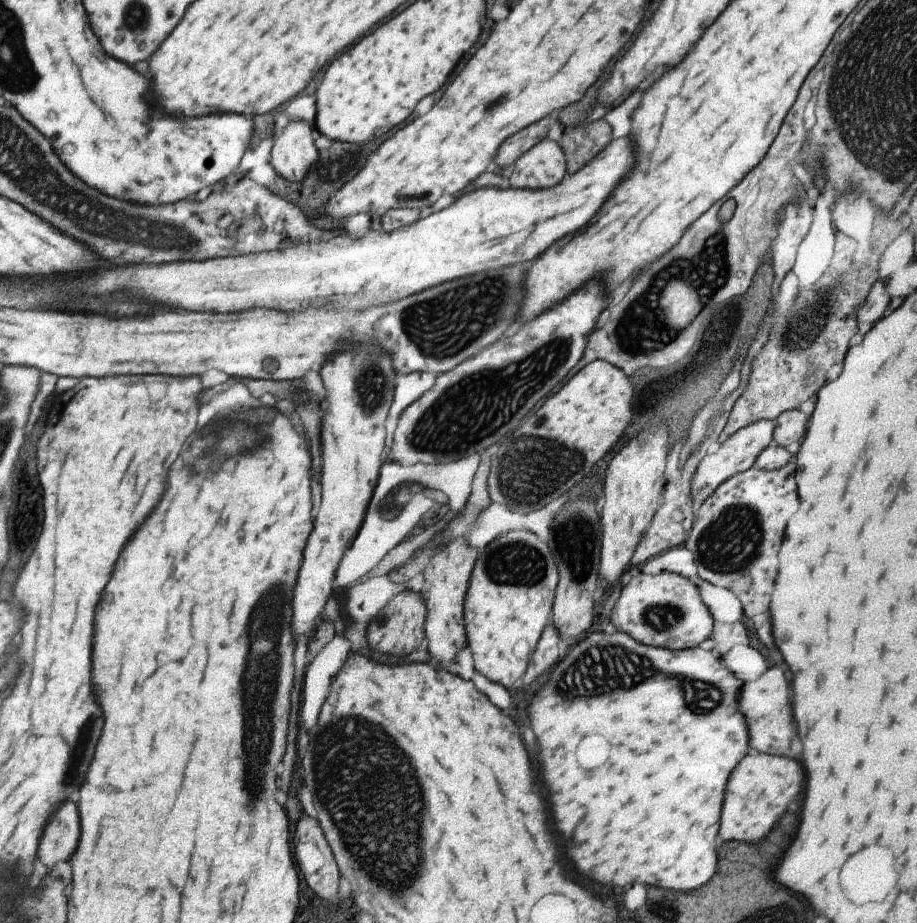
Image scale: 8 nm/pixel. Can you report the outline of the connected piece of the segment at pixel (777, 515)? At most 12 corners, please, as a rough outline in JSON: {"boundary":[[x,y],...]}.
{"boundary":[[794,457],[715,488],[689,550],[748,618],[769,612]]}

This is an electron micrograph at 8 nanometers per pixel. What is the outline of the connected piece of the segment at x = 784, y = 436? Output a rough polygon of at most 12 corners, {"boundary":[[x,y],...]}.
{"boundary":[[798,409],[773,421],[773,442],[794,456],[809,425]]}

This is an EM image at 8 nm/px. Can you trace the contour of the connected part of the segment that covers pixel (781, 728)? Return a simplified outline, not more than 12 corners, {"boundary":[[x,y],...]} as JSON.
{"boundary":[[782,668],[743,681],[750,751],[786,754],[792,706]]}

